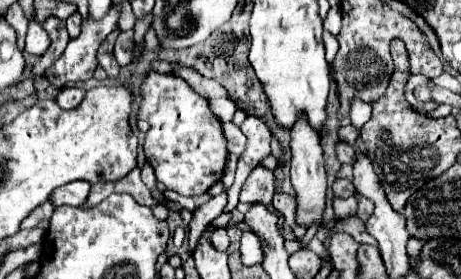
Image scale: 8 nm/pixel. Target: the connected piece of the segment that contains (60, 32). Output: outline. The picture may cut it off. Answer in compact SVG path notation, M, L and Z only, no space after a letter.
M56 17L46 19L46 23L42 23L42 27L46 29L46 33L50 37L50 49L44 53L44 59L48 63L54 63L62 55L66 43L68 43L68 31L66 31L64 21L60 21Z

